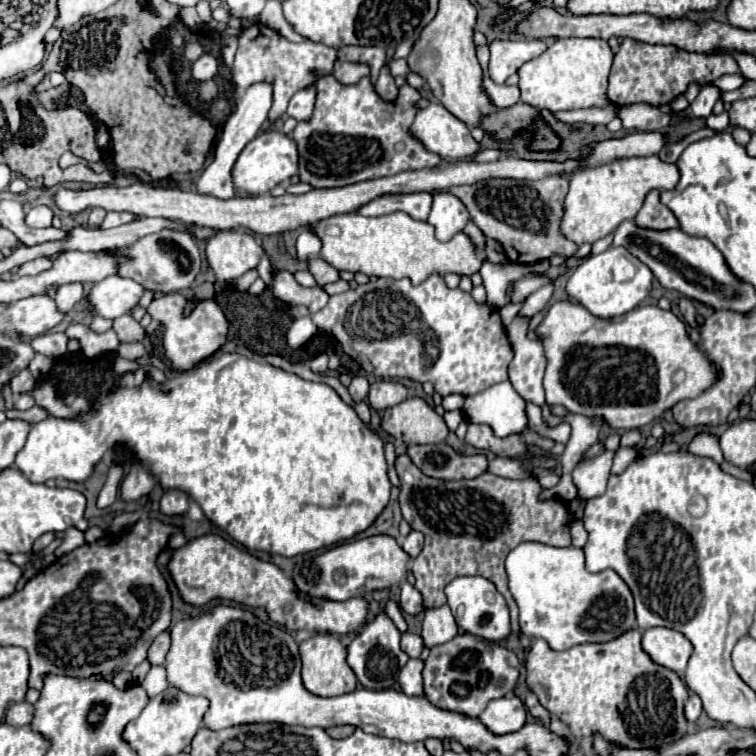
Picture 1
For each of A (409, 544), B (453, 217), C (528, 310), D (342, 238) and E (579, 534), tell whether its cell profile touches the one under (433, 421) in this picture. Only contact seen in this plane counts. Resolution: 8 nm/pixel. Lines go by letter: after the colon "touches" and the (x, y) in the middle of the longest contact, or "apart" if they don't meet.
A: apart
B: apart
C: apart
D: apart
E: apart

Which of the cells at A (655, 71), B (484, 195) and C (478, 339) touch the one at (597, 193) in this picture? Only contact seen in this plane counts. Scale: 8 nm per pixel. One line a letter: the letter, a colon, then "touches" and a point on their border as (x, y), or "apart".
A: apart
B: touches (562, 216)
C: apart

